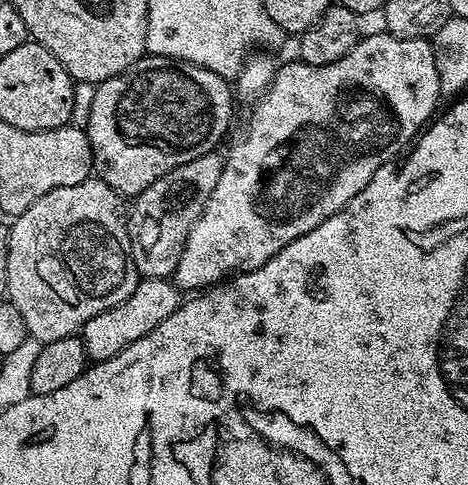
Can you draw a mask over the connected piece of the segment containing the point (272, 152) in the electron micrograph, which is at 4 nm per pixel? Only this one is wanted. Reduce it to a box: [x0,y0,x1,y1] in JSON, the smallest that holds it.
[172,33,442,293]

